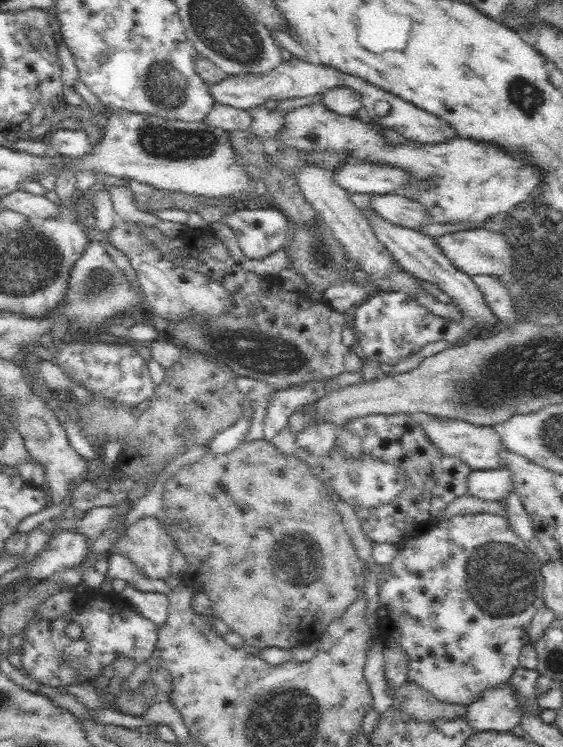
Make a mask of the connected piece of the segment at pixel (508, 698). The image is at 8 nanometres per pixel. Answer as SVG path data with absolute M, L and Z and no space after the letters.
M512 680L484 686L482 692L467 705L467 718L478 731L512 731L530 713L541 719L542 709L537 705L531 710Z

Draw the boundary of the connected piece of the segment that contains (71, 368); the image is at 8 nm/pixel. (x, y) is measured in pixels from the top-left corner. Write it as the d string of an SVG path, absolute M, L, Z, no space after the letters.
M55 342L57 349L56 362L68 376L77 378L83 386L95 390L98 394L105 394L116 402L125 406L137 406L140 402L146 402L154 394L154 382L150 377L150 370L146 360L136 352L132 344L95 343L83 344Z

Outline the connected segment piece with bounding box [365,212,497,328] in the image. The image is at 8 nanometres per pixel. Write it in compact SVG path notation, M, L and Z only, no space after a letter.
M365 212L366 217L371 221L371 227L377 234L380 242L392 254L396 262L399 262L401 268L409 273L412 277L418 277L432 284L436 284L439 288L446 292L448 296L454 301L459 309L465 308L467 310L468 324L475 324L476 326L486 328L497 323L494 321L494 313L488 309L488 305L484 302L480 291L476 288L474 281L470 279L470 275L459 269L443 251L440 246L439 239L428 234L423 234L420 231L394 226L384 222L380 215L371 212Z

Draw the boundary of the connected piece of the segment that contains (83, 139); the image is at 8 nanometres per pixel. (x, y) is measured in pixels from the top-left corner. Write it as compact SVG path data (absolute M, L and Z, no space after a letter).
M84 128L80 130L56 130L51 138L52 151L61 152L76 160L87 157L96 148Z

